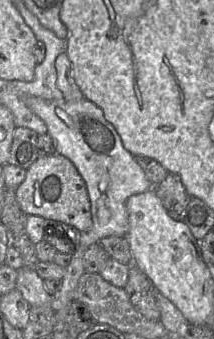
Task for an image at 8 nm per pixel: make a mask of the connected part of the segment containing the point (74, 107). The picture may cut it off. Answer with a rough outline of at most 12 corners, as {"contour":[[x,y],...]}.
{"contour":[[90,100],[26,105],[84,179],[92,228],[65,268],[58,311],[74,300],[90,245],[129,231],[126,202],[152,188]]}

